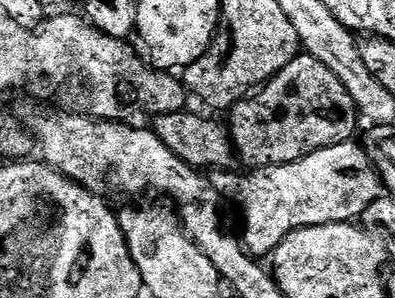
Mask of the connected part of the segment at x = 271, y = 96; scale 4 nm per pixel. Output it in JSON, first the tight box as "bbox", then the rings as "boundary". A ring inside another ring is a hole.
{"bbox":[229,55,361,167],"boundary":[[[306,55],[292,59],[272,81],[231,106],[229,116],[231,144],[235,146],[236,154],[242,160],[244,157],[251,167],[284,165],[297,159],[305,159],[305,155],[313,155],[313,151],[352,140],[356,136],[355,128],[361,124],[359,110],[355,108],[353,95],[345,91],[345,83],[341,83],[341,79],[337,79],[337,75],[333,75],[333,71],[325,67],[325,63]]]}

